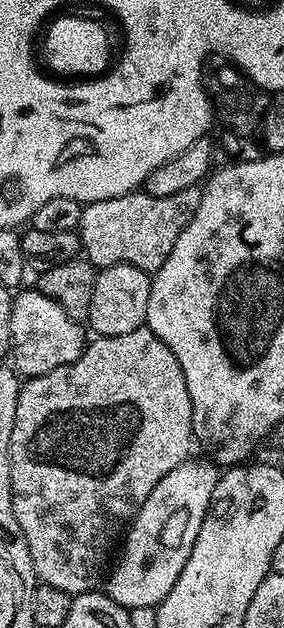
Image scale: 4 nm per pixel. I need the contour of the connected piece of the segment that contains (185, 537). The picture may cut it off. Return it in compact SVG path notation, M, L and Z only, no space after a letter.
M191 457L185 463L176 465L172 473L164 473L164 477L156 481L156 489L148 493L144 505L130 520L120 543L122 556L118 564L116 559L104 583L105 594L112 601L127 609L157 608L164 597L168 597L172 585L176 585L192 553L192 545L196 545L200 525L206 510L210 508L212 493L220 474L219 468L209 458L206 459Z

